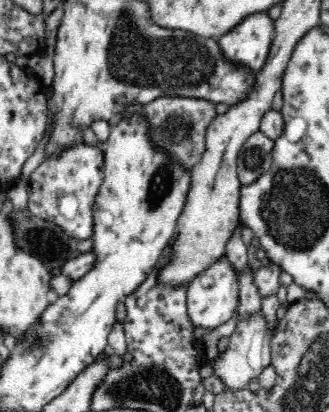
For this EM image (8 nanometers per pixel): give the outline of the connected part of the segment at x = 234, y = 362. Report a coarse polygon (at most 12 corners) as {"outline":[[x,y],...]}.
{"outline":[[263,310],[233,322],[213,375],[245,390],[272,365]]}

